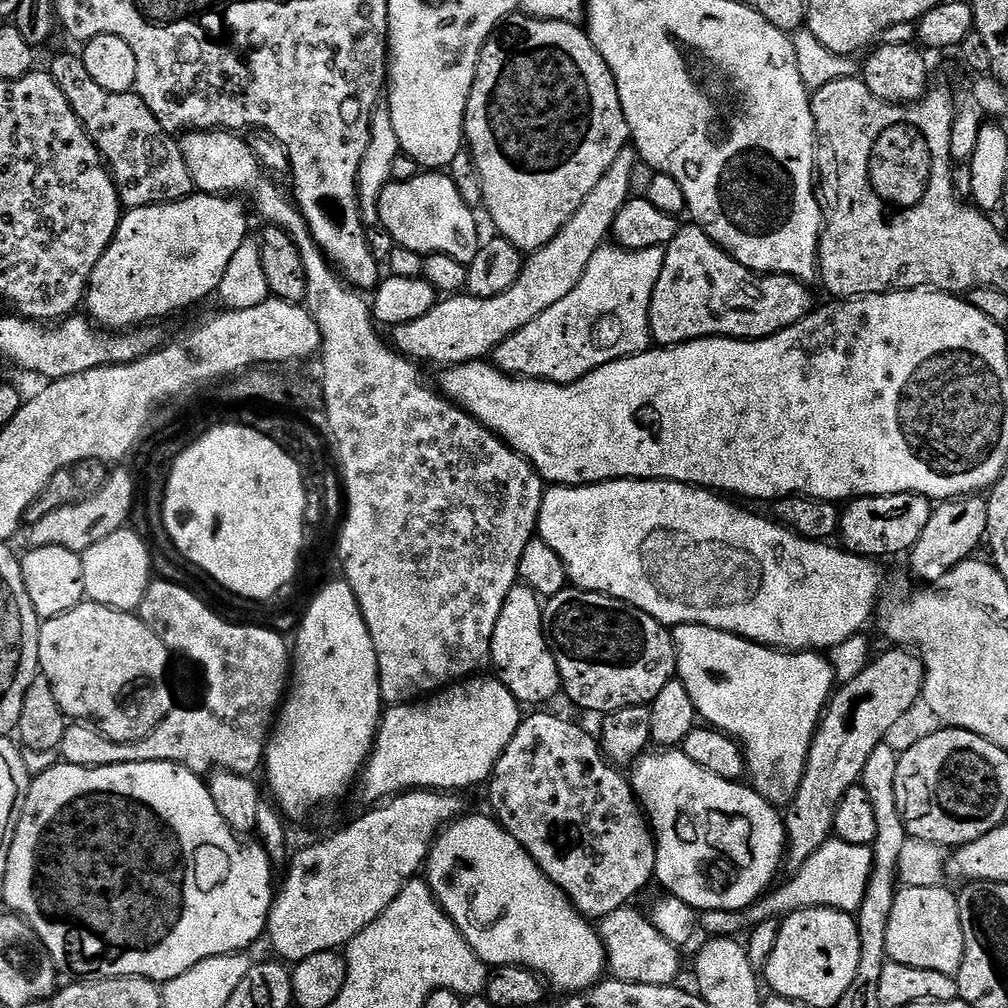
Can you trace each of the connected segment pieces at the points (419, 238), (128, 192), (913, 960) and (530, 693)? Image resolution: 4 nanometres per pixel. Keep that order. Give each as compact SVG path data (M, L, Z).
M421 174L412 180L389 182L380 195L380 214L378 224L393 236L396 246L409 248L421 254L446 254L458 263L467 266L478 254L482 243L480 228L476 225L477 213L466 202L462 202L462 194L458 194L458 186L454 186L451 175Z
M68 52L53 58L50 71L54 82L58 82L58 90L66 94L66 102L70 102L88 137L104 157L108 171L117 183L120 203L125 209L173 204L176 200L193 195L190 170L186 170L179 143L160 125L158 118L150 114L150 106L142 102L136 91L102 90L102 86L98 86L98 82L86 74L83 59Z
M937 886L935 888L906 888L901 887L894 898L894 910L890 910L890 922L886 926L886 954L888 960L902 962L902 966L918 966L921 970L938 970L938 974L955 976L962 966L964 957L964 939L962 938L962 918L960 917L960 901L955 891L951 892L948 886Z
M517 586L504 600L502 614L492 635L491 663L496 663L495 675L514 694L521 705L544 706L562 692L560 671L552 653L552 645L544 636L544 610L541 597L528 588Z

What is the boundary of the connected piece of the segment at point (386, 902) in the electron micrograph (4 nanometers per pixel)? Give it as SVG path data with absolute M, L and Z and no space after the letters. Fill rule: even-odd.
M413 790L393 796L381 803L373 812L357 818L341 832L304 848L291 857L284 876L284 885L275 893L272 909L268 915L266 940L272 943L279 959L284 962L299 962L310 958L310 954L335 952L343 949L370 922L374 922L398 898L408 881L425 867L436 837L453 820L465 815L464 800L460 794L435 790Z

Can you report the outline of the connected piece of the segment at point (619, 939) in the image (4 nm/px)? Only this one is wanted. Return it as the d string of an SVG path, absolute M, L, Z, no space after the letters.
M634 906L619 908L603 917L598 931L607 954L607 969L613 979L640 985L673 985L680 972L679 947L655 928L651 919Z

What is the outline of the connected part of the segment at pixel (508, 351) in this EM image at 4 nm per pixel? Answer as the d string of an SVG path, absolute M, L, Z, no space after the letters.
M619 246L599 248L594 258L590 258L590 266L586 266L582 282L578 282L578 286L574 286L574 290L570 290L570 294L566 294L562 302L550 306L550 310L534 318L534 322L497 346L494 353L496 367L517 378L549 380L552 384L573 384L595 368L606 366L624 356L649 351L648 311L663 261L664 248L647 248L641 252L630 252Z

